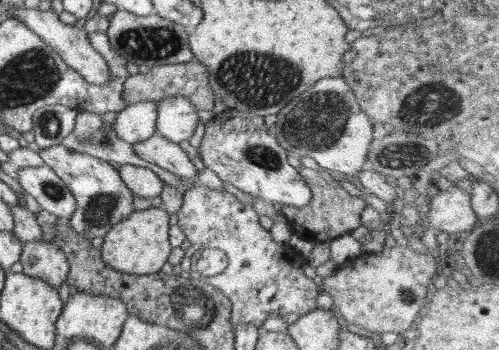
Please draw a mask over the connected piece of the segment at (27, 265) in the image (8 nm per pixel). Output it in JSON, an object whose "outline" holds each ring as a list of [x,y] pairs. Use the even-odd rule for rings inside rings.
{"outline":[[[43,239],[23,245],[20,256],[23,274],[45,280],[59,290],[61,283],[67,281],[69,272],[68,258],[63,249],[54,243],[44,242]]]}

